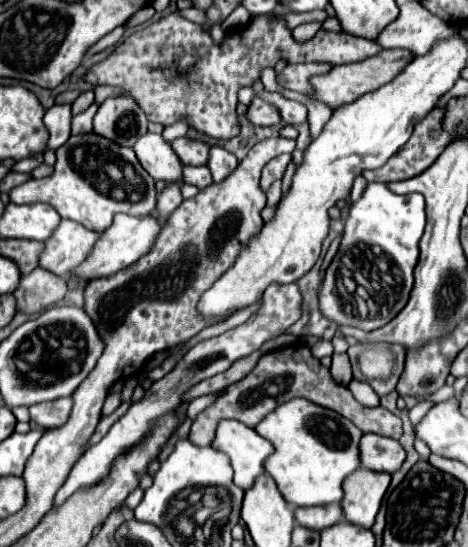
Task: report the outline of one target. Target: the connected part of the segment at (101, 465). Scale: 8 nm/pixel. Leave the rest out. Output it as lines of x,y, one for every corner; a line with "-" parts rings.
272,284
272,286
264,292
262,306
260,306
244,324
240,324
240,326
236,326
236,328
232,328
232,330
228,330
228,332
224,332
224,334
220,334
220,336
202,340
202,342
198,342
194,348
190,348
188,354
176,364
176,368
174,368
170,374
166,374
162,380
158,380
158,382
154,382
154,384
150,386
150,390
146,392
146,396
144,396
142,402
132,404
132,406
128,408
128,412
126,412
120,420
116,420
116,422
112,424
112,428
108,430
108,434
106,434
96,446
92,446
82,458
78,458
78,462
72,466
72,470
70,470
66,482
64,482
62,488
58,490
58,494
56,494
56,498
54,498
54,504
60,506
60,504
64,504
78,488
86,488
86,486
92,486
92,484
96,484
98,480
102,480
102,478
108,474
110,464
114,462
114,458
116,458
118,454
122,454
122,452
128,450
128,448
138,446
138,444
148,436
150,422
152,422
154,418
158,418
158,416
162,416
162,414
166,414
166,412
172,412
172,410
176,410
176,408
180,406
180,402
182,402
180,398
182,398
182,394
184,394
190,386
194,386
194,384
198,384
198,382
202,382
202,380
206,380
206,378
210,378
210,376
216,376
216,374
228,370
238,358
244,358
244,356
252,354
252,352
258,350
264,342
268,342
268,340
272,340
272,338
284,334
284,332
302,316
300,306
302,306
302,294
300,294
300,290
298,290
298,284
284,284
284,286
274,286
274,284

